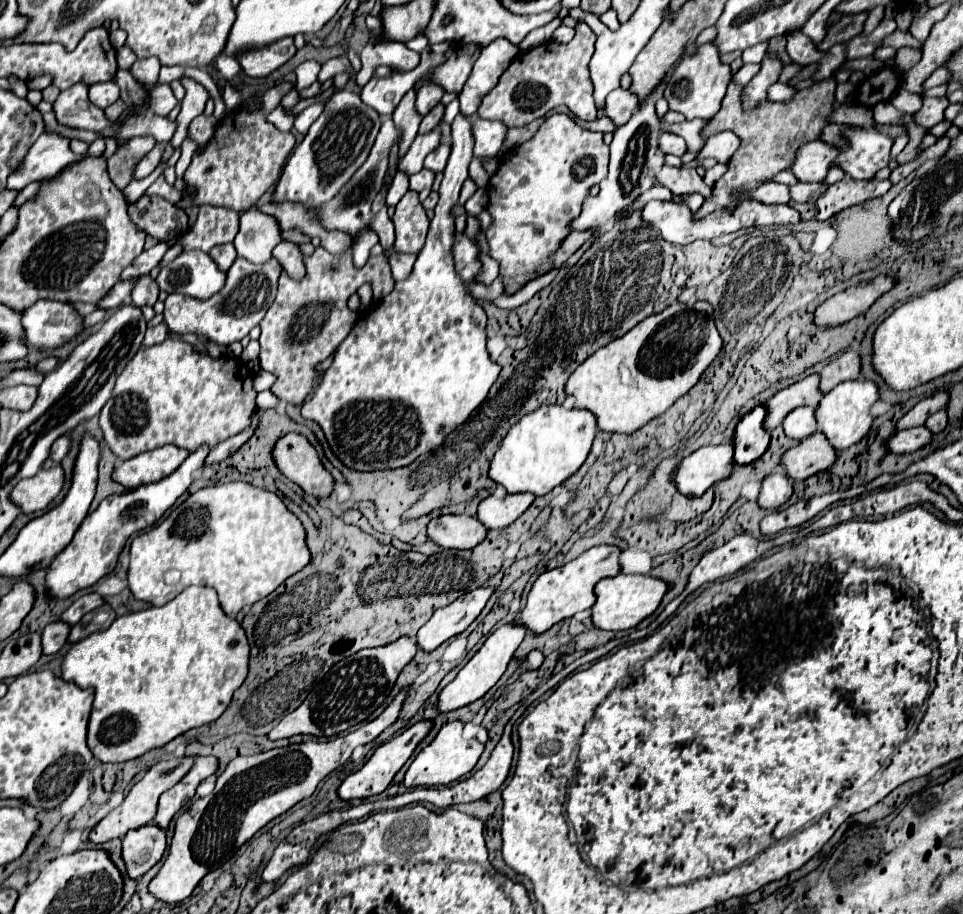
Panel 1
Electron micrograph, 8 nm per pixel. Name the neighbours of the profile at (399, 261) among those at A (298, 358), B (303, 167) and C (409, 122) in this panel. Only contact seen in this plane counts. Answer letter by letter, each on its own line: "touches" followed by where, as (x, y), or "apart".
A: touches (389, 267)
B: touches (353, 172)
C: touches (398, 128)

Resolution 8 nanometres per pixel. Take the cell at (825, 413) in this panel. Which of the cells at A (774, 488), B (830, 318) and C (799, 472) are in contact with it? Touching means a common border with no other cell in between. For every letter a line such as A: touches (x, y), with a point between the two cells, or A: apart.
A: apart
B: apart
C: touches (827, 440)

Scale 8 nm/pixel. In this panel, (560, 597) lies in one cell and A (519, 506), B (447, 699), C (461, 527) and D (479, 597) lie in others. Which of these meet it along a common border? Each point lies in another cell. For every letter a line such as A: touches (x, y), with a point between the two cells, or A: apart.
A: apart
B: touches (519, 626)
C: apart
D: apart

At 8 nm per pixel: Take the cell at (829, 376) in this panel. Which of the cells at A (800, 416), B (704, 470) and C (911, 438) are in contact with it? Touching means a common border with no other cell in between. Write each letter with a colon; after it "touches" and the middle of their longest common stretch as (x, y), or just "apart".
A: apart
B: apart
C: apart

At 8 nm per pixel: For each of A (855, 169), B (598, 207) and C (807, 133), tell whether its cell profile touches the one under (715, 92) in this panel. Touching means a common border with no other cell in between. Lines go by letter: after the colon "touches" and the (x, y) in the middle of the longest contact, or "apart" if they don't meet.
A: apart
B: touches (664, 85)
C: touches (721, 101)

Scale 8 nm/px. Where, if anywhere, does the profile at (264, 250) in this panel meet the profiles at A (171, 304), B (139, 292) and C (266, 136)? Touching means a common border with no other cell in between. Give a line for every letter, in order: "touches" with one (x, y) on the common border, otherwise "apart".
A: touches (252, 261)
B: apart
C: touches (247, 209)

